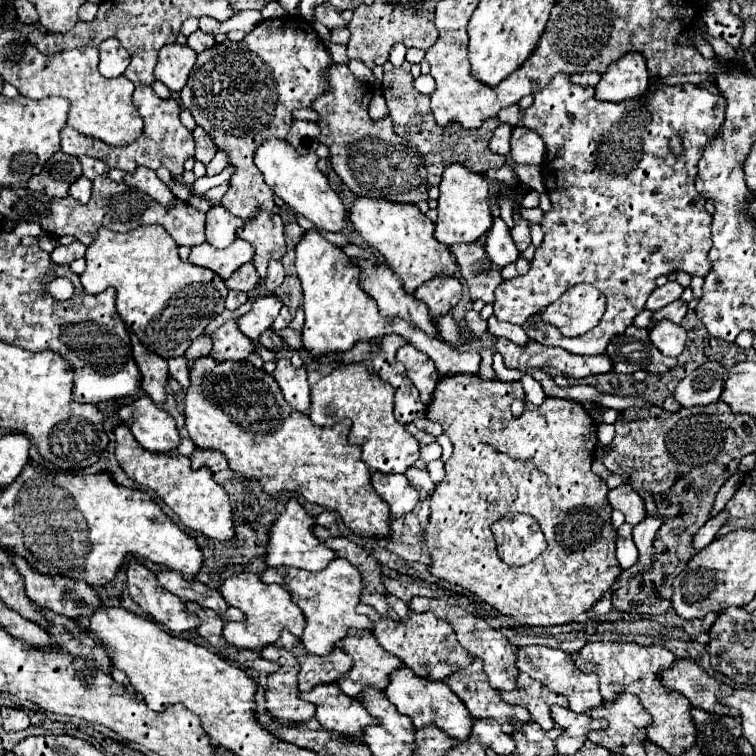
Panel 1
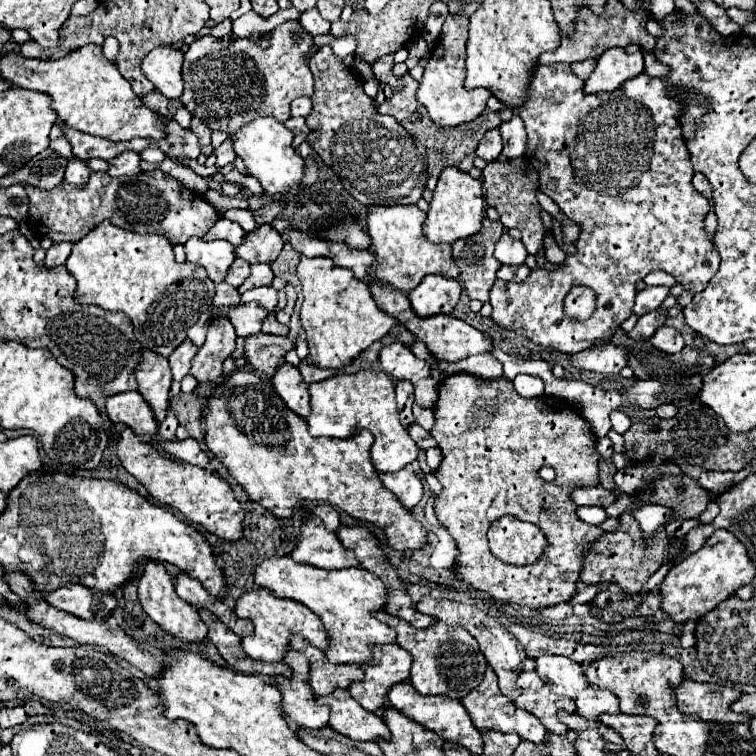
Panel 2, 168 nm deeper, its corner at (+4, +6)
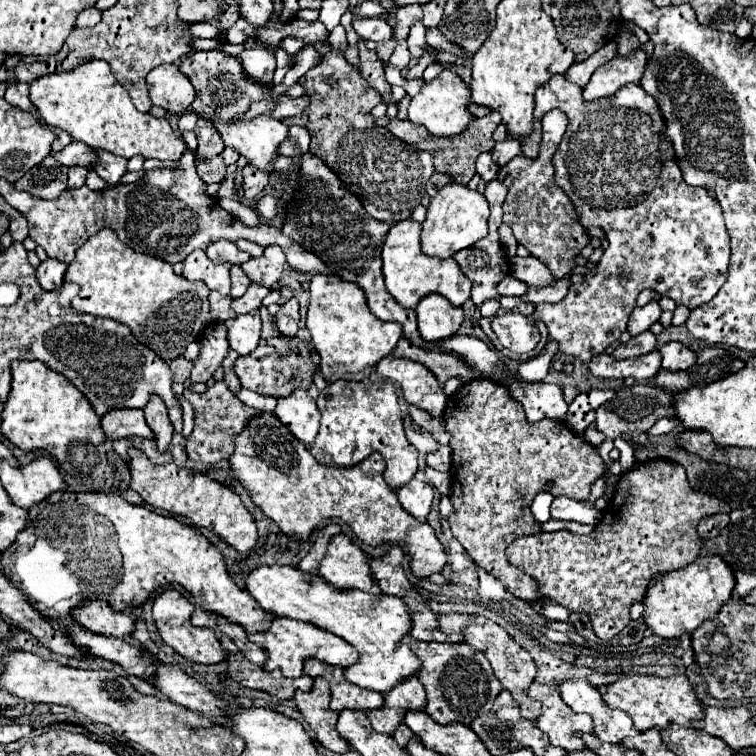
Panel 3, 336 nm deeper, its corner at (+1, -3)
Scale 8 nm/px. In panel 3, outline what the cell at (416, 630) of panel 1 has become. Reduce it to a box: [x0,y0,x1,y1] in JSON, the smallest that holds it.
[410,639,502,727]

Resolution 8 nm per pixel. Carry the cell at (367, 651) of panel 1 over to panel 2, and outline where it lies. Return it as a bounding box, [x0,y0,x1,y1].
[349,644,411,712]

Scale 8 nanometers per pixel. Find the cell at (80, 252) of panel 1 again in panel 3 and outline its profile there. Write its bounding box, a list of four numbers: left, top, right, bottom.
[36,259,66,291]

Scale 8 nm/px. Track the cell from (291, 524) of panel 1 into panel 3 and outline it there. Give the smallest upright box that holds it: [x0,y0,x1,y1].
[320,533,382,595]

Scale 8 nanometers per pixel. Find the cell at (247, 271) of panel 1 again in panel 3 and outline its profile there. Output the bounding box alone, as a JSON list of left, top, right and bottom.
[230,265,252,299]

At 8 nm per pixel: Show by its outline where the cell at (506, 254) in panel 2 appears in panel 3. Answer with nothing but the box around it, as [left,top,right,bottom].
[510,255,556,287]

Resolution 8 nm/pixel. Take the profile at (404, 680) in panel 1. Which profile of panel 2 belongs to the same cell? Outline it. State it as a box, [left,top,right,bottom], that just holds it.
[387,682,483,754]

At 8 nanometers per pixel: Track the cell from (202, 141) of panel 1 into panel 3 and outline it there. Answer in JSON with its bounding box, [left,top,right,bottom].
[196,119,226,183]

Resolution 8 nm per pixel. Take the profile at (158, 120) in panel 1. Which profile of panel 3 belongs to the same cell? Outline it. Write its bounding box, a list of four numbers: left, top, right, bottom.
[52,141,94,167]

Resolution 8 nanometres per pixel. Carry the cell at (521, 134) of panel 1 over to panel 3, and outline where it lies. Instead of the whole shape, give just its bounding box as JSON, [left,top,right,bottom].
[492,139,520,165]

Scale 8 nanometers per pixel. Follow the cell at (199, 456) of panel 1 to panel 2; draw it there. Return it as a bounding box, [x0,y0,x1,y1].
[153,438,211,468]

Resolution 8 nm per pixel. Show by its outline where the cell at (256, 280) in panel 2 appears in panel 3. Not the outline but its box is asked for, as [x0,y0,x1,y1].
[232,285,270,313]

